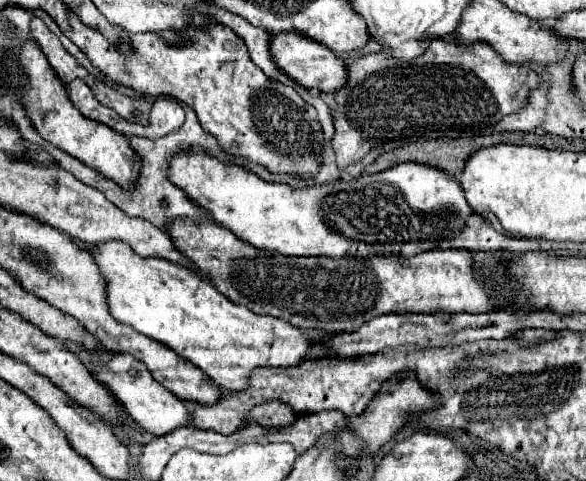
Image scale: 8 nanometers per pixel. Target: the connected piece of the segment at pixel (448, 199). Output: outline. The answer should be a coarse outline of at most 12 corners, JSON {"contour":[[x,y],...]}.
{"contour":[[211,153],[169,181],[281,255],[411,257],[471,217],[403,163],[293,189]]}

